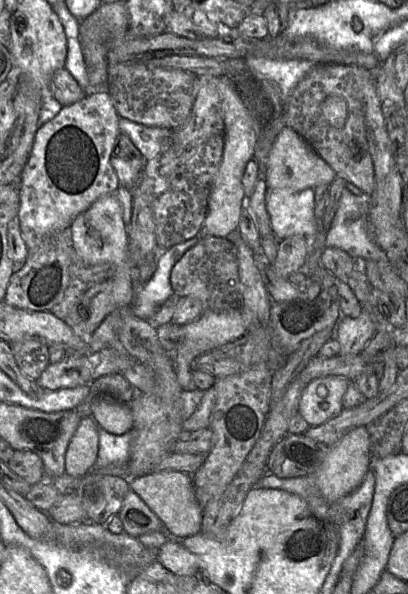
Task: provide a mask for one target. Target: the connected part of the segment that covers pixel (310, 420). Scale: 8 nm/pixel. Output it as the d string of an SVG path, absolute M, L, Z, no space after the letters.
M328 376L314 379L302 390L298 414L307 422L309 428L324 424L342 411L343 396L349 384L345 378Z

